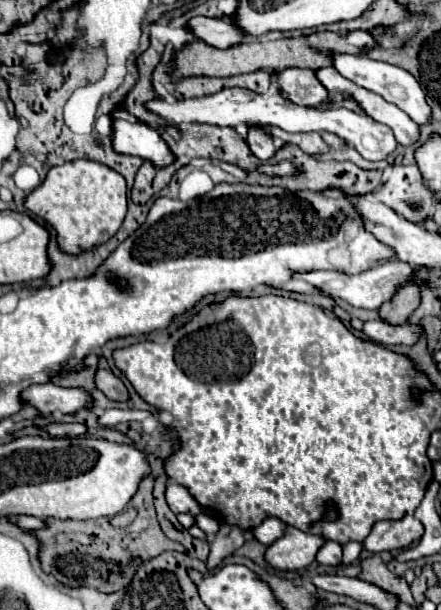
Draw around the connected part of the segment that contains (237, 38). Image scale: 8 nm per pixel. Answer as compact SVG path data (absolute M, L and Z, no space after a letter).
M193 17L189 21L189 31L193 37L205 41L207 45L225 49L231 45L237 45L245 39L243 33L239 33L239 29L235 29L231 25L231 21L227 19L209 19L209 17Z

